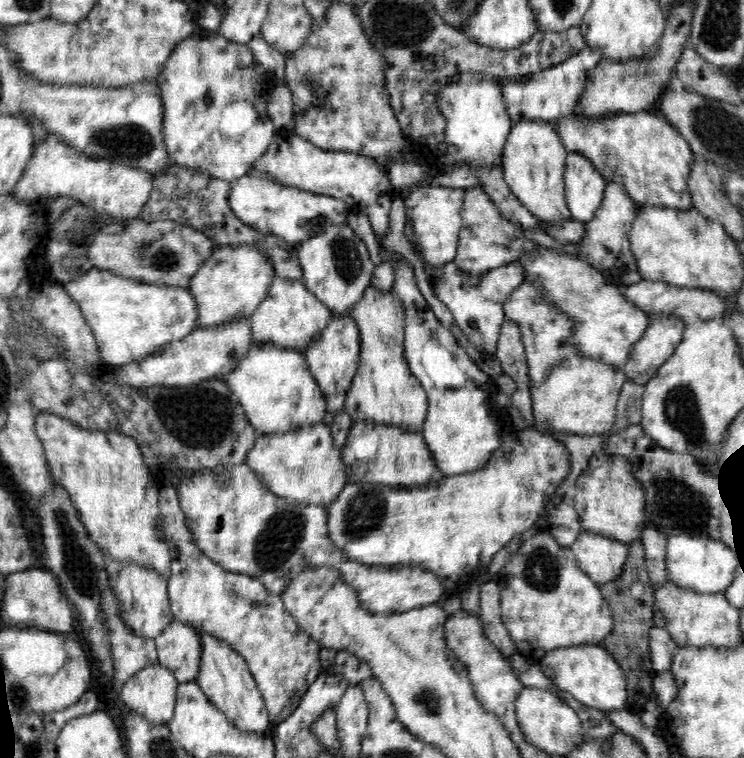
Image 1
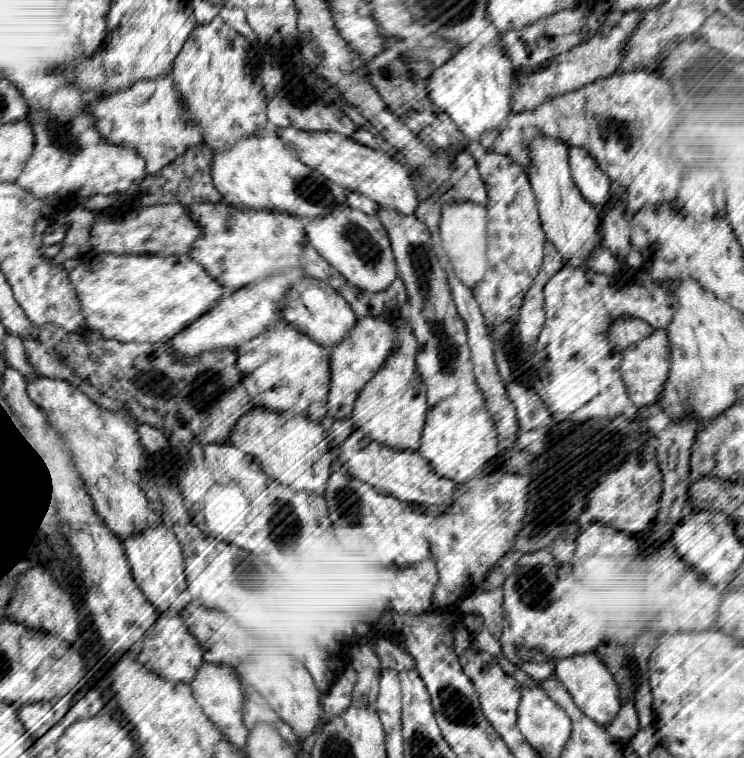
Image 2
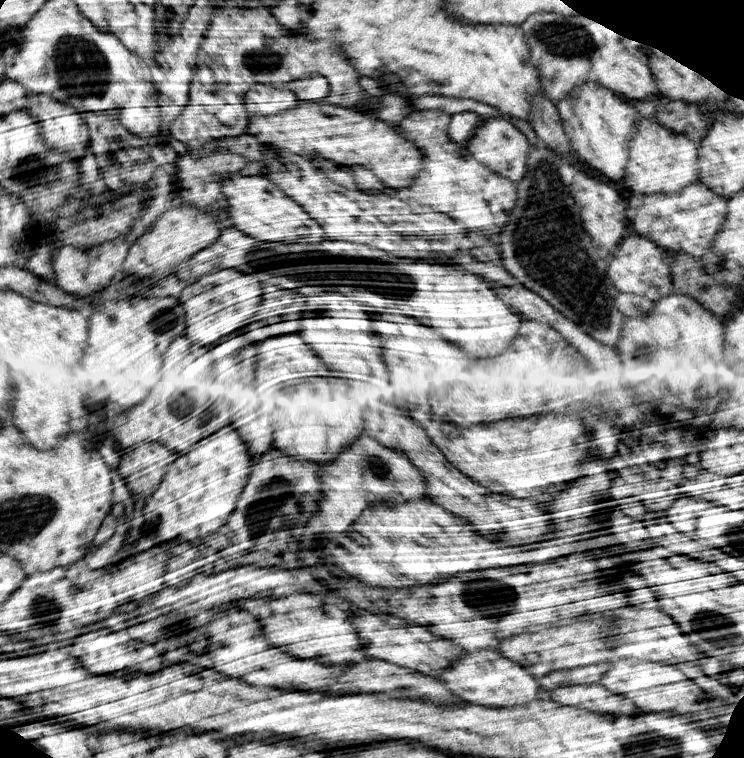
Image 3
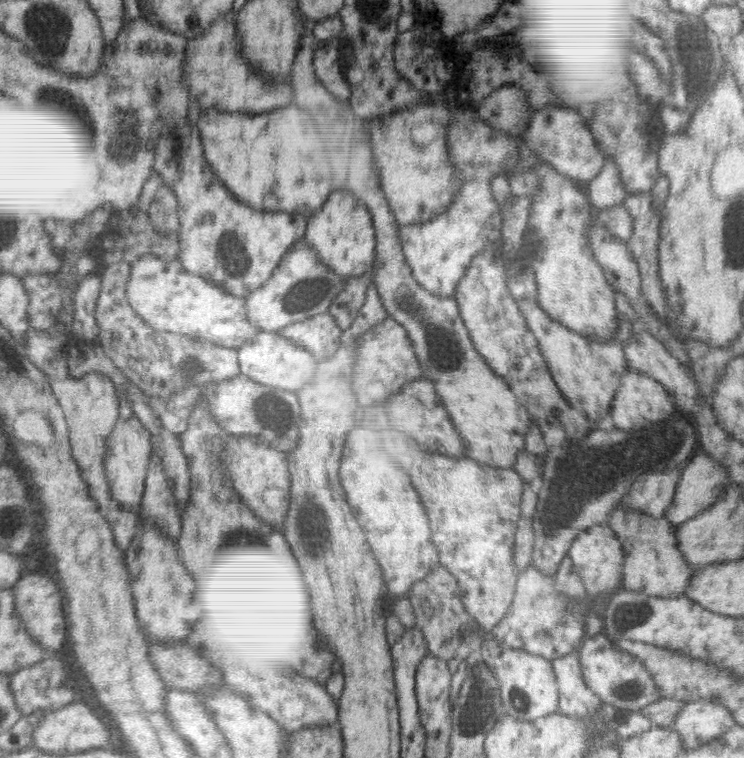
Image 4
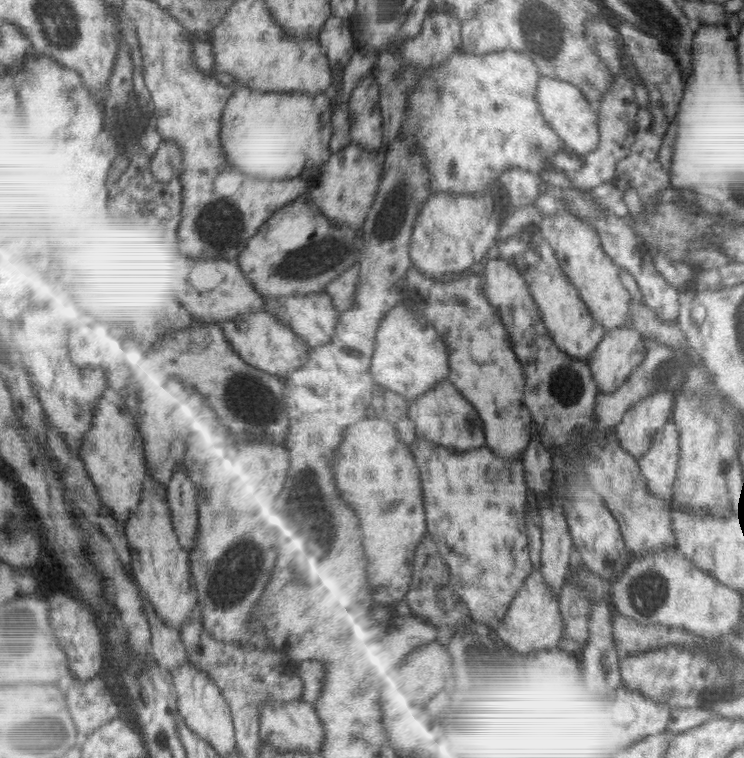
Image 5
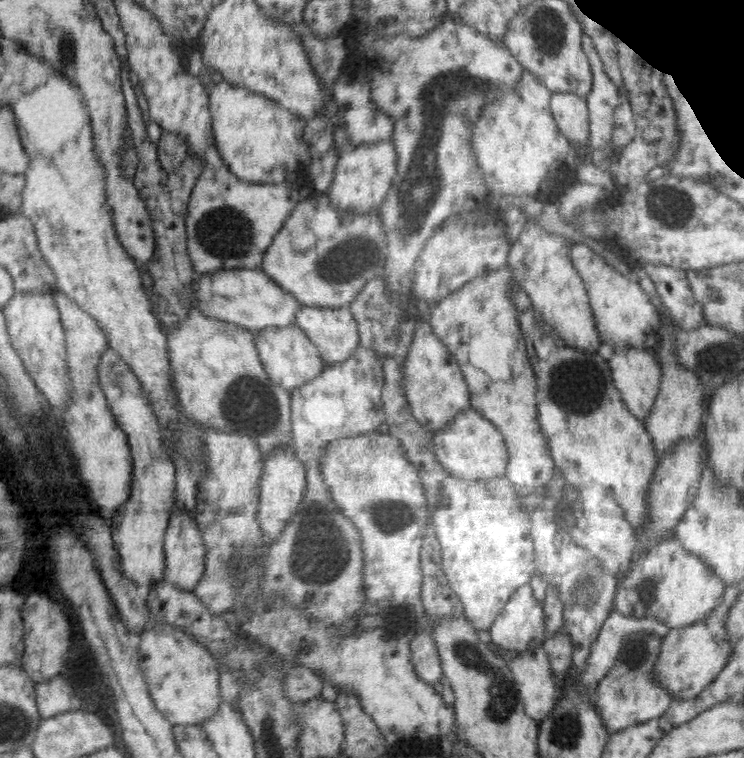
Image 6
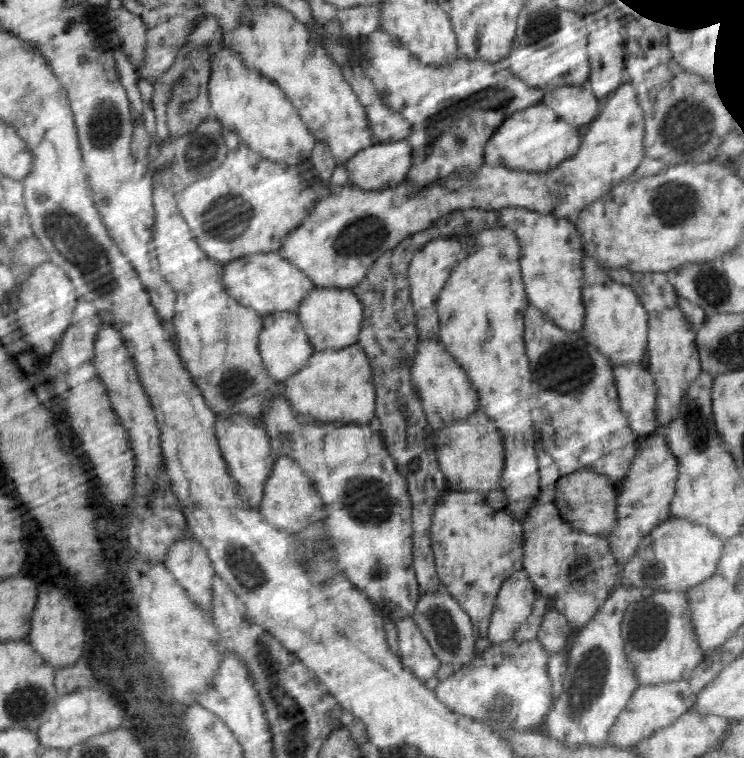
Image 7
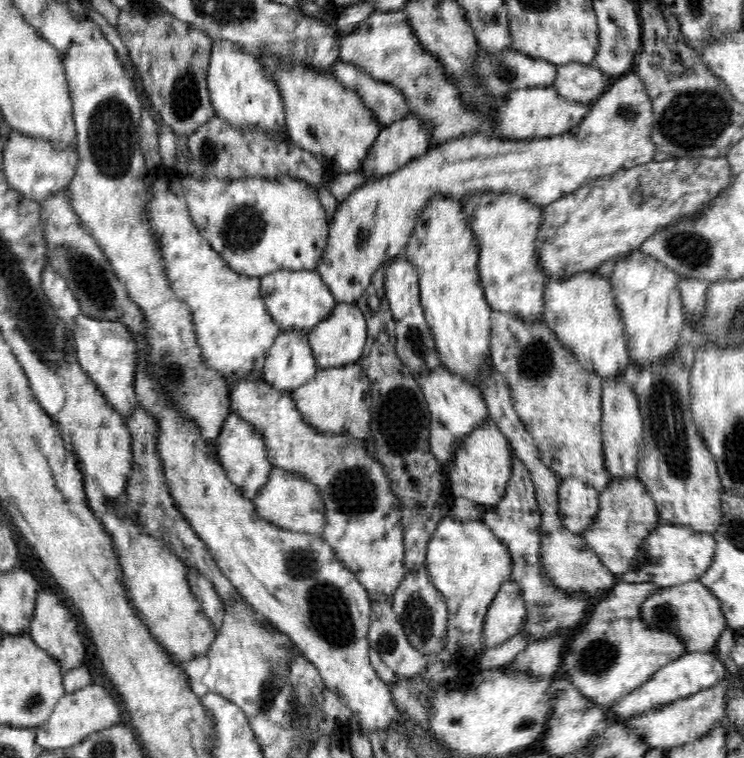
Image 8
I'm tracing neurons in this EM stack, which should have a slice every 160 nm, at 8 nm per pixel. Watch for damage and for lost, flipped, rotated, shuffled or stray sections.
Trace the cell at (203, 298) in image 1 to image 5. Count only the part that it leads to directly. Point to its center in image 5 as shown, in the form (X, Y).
(222, 213)

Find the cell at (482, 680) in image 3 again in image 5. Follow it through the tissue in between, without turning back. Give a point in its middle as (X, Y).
(162, 571)

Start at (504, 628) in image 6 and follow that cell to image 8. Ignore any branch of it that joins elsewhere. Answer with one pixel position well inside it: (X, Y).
(505, 618)

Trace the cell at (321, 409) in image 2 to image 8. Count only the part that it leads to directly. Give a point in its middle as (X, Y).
(289, 363)

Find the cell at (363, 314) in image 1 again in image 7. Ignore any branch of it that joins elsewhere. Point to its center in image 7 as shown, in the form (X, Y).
(472, 454)

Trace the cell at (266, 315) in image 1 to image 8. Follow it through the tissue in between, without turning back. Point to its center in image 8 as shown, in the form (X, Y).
(342, 339)

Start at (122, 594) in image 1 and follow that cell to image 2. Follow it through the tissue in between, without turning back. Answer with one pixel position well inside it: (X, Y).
(157, 555)

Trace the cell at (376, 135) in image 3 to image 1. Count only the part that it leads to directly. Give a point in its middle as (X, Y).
(534, 158)

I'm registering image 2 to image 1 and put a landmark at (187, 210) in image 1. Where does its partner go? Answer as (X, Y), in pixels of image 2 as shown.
(187, 201)

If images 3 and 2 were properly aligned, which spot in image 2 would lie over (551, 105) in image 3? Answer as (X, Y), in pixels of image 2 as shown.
(713, 395)

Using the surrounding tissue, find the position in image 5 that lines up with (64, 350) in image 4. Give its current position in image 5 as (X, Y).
(57, 344)

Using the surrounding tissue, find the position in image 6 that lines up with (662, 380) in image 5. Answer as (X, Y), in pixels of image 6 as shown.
(689, 388)

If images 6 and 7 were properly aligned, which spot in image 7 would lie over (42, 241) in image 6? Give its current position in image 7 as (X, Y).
(47, 239)

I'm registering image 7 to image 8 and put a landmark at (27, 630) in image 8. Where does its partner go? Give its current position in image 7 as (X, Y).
(29, 629)

